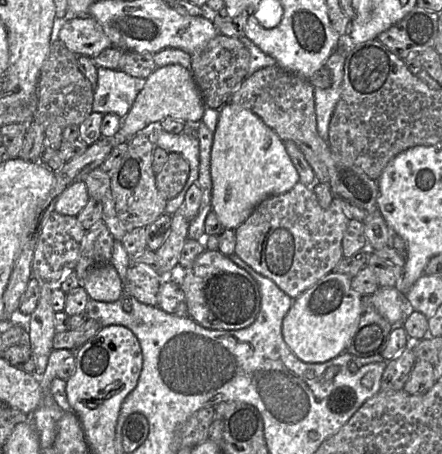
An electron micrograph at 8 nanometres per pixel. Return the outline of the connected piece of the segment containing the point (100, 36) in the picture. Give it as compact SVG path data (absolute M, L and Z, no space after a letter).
M91 16L66 21L59 39L78 56L94 57L112 47L100 23Z

